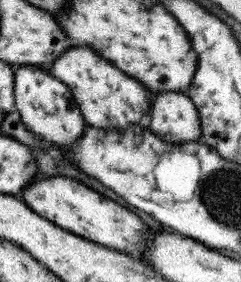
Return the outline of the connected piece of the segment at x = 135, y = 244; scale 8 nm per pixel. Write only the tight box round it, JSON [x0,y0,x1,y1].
[19,176,151,259]

